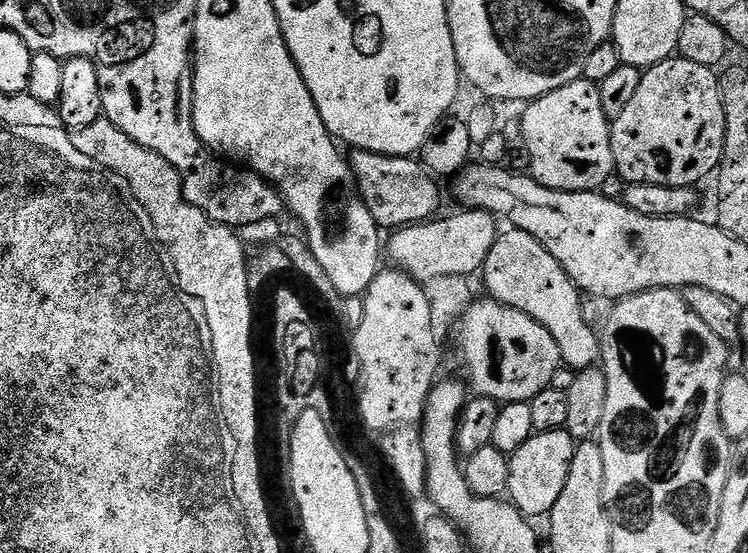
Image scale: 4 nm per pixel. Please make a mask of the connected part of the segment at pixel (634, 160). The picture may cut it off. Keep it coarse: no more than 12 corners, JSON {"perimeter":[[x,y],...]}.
{"perimeter":[[647,69],[612,125],[625,185],[700,186],[724,156],[720,78]]}

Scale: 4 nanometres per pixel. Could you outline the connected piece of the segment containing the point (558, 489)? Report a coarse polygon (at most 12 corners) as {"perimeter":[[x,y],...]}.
{"perimeter":[[538,432],[511,453],[507,499],[547,517],[577,441]]}

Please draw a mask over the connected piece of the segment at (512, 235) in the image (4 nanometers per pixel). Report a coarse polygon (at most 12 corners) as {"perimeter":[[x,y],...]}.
{"perimeter":[[497,235],[487,295],[554,334],[561,361],[593,367],[600,338],[580,289],[542,242]]}

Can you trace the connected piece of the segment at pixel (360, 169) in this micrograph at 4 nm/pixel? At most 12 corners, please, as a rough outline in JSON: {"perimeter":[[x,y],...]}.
{"perimeter":[[353,151],[382,230],[429,221],[440,188],[419,159]]}

